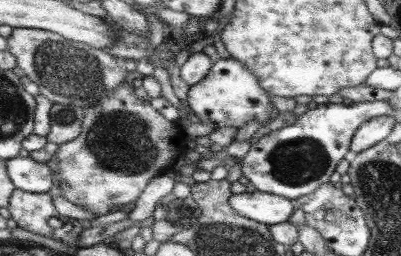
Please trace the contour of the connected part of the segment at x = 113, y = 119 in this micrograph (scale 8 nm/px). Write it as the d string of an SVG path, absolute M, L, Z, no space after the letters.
M121 83L111 89L105 98L86 110L82 131L73 140L59 146L55 153L58 157L58 183L62 196L80 206L89 213L105 216L115 210L127 209L139 200L152 178L170 172L181 158L187 147L188 134L181 128L179 122L171 122L157 112L149 99L141 100L135 94L133 85Z

